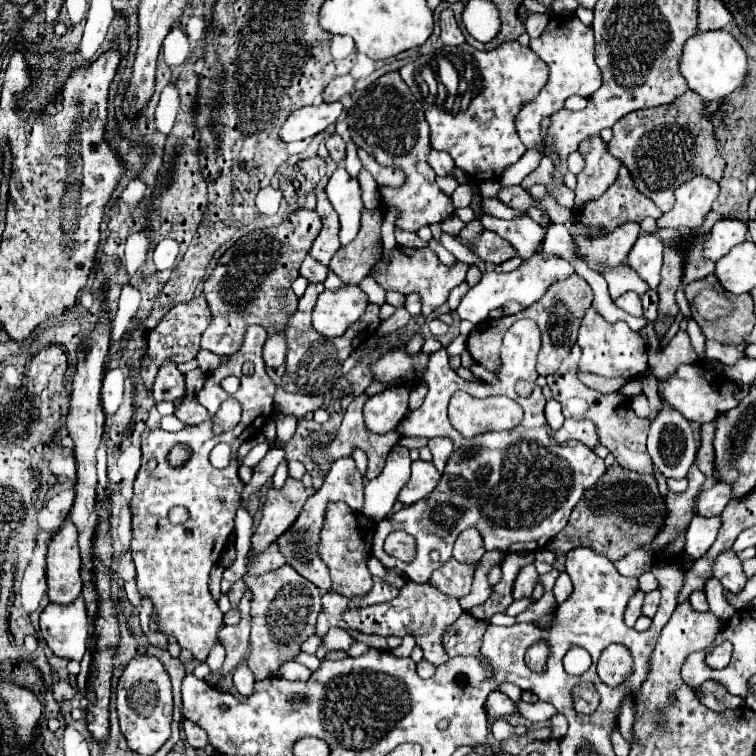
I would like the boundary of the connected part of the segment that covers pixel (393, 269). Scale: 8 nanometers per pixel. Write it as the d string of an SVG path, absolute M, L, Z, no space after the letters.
M396 246L390 254L390 260L386 264L384 270L376 270L376 264L370 270L370 276L384 288L384 290L392 290L392 292L400 292L400 294L410 294L416 292L420 294L422 300L422 314L430 316L438 306L442 306L448 298L448 292L462 284L468 272L468 264L456 262L454 266L446 266L438 260L438 256L434 252L430 252L428 248L422 250L414 250L414 248L404 248L404 246Z

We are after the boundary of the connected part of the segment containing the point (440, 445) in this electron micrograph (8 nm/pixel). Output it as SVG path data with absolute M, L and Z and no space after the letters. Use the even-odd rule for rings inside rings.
M432 438L428 442L428 448L432 452L432 464L436 466L438 472L444 472L444 466L448 462L448 456L454 450L452 440L450 438Z

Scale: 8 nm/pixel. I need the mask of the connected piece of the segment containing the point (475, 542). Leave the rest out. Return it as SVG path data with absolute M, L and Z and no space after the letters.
M468 528L464 530L456 544L454 544L454 558L458 562L466 562L466 564L472 564L472 562L478 562L482 556L484 556L484 542L482 542L482 536L474 530L474 528Z

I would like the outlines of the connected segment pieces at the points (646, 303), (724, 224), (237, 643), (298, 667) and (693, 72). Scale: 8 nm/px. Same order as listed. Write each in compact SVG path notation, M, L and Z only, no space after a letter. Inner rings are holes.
M648 290L646 294L642 294L642 306L644 306L644 316L648 320L656 320L656 316L658 316L658 294L656 294L656 290Z
M728 218L714 224L706 238L706 246L702 250L706 260L718 262L732 246L742 244L748 234L748 224L740 218Z
M244 596L240 600L240 606L238 606L238 612L240 612L240 622L234 624L234 626L224 626L222 628L222 634L220 634L220 640L226 648L226 660L222 664L222 668L218 670L216 674L216 680L218 682L222 676L226 676L228 672L232 672L238 662L244 658L248 646L250 646L250 609L252 599Z
M284 662L282 670L278 670L278 676L286 678L286 680L306 680L310 674L312 672L298 662Z
M712 30L704 34L694 34L686 40L680 56L680 74L688 82L688 88L696 92L702 100L712 102L728 96L734 88L744 82L746 76L746 52L740 42L724 30Z

